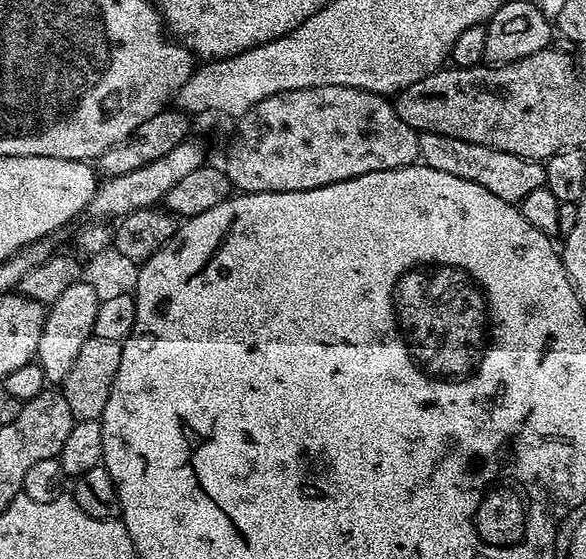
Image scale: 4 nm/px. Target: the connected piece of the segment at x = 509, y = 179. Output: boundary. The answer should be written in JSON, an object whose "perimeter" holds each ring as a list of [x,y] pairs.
{"perimeter":[[[419,132],[418,156],[421,164],[432,167],[432,171],[444,171],[448,175],[456,175],[456,179],[468,179],[468,183],[480,183],[484,191],[492,191],[492,195],[505,201],[520,203],[524,195],[543,188],[546,183],[543,162],[529,161],[527,157],[508,155],[508,151],[480,147],[480,143],[468,143],[448,135]]]}

